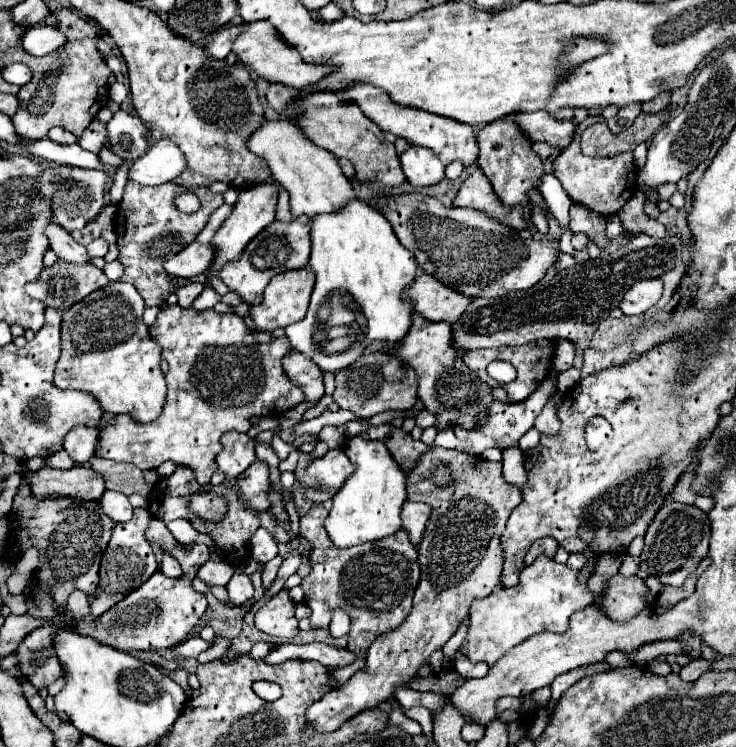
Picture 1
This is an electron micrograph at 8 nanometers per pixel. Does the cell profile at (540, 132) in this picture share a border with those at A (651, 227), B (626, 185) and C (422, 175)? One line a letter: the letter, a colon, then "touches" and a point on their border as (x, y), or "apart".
A: apart
B: touches (572, 139)
C: apart

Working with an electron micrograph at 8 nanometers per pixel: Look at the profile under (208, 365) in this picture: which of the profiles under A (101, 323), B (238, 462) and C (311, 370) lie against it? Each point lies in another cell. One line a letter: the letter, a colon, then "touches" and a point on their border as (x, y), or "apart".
A: touches (160, 412)
B: touches (222, 444)
C: touches (290, 378)

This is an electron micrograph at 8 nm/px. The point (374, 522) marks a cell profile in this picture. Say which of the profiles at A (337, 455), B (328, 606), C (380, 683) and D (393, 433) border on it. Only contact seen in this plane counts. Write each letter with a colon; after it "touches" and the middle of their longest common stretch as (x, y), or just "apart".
A: touches (348, 476)
B: touches (356, 544)
C: touches (406, 486)
D: touches (387, 450)

